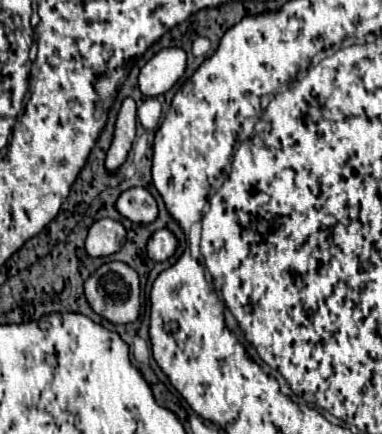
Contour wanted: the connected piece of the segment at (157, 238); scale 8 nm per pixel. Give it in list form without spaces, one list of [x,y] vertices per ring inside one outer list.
[[[160,229],[160,231],[154,231],[152,237],[148,239],[146,251],[152,261],[166,261],[168,257],[174,255],[176,247],[178,247],[176,237],[168,229]]]

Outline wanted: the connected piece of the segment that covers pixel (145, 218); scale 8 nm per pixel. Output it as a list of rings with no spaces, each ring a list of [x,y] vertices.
[[[144,187],[126,189],[114,203],[116,211],[130,219],[132,223],[152,223],[158,217],[158,207],[154,197]]]

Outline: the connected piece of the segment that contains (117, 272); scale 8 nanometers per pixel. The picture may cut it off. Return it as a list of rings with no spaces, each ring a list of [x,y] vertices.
[[[108,261],[102,267],[98,267],[94,271],[94,275],[88,277],[88,281],[84,283],[84,295],[86,295],[86,301],[90,303],[92,311],[98,313],[100,317],[108,319],[110,323],[126,325],[126,323],[134,323],[138,319],[140,279],[138,279],[138,273],[122,261]]]

